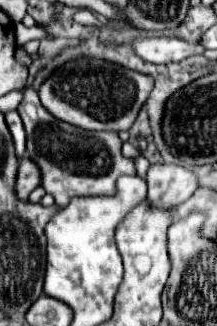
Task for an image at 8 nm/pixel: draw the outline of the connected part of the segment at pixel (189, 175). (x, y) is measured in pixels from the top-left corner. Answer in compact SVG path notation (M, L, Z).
M151 165L147 201L157 207L177 207L199 187L197 175L183 165Z

